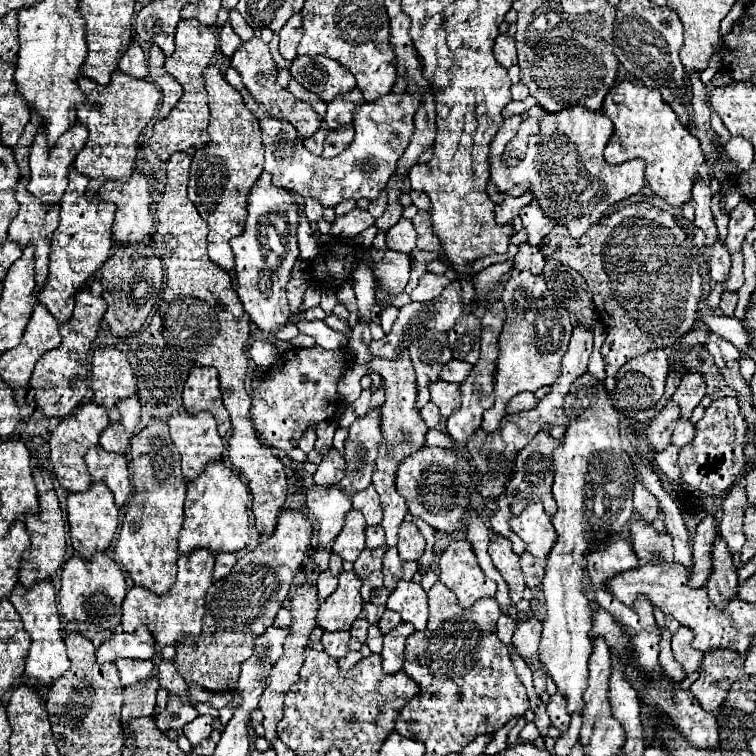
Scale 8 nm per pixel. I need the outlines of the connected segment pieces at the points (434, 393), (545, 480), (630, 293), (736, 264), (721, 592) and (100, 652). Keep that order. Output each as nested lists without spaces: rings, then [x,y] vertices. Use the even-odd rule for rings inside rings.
[[[437,380],[431,388],[431,402],[439,406],[441,416],[451,416],[461,408],[461,388],[459,384]]]
[[[539,432],[529,446],[525,446],[521,452],[517,452],[515,458],[515,472],[507,484],[507,500],[509,500],[509,508],[511,508],[511,516],[517,516],[519,512],[525,510],[525,506],[533,504],[533,502],[541,502],[545,506],[545,512],[549,516],[555,514],[555,500],[551,494],[551,482],[553,482],[553,450],[557,448],[557,444],[561,444],[561,440],[549,436],[549,432]]]
[[[639,202],[605,216],[601,224],[595,224],[593,228],[589,228],[589,232],[585,232],[585,236],[577,240],[567,234],[569,232],[565,228],[553,228],[545,236],[541,252],[547,258],[557,258],[567,266],[573,266],[573,270],[577,270],[585,278],[589,290],[593,292],[599,320],[607,332],[601,348],[607,376],[616,376],[621,366],[635,356],[647,354],[649,350],[657,348],[671,348],[693,328],[697,320],[697,306],[703,298],[701,266],[691,252],[687,234],[681,226],[677,226],[675,218],[669,212],[659,210],[647,202]]]
[[[731,254],[731,270],[723,282],[719,282],[725,292],[737,292],[743,284],[743,254]]]
[[[719,534],[713,540],[711,562],[713,562],[713,568],[711,568],[711,576],[705,588],[709,592],[709,600],[713,600],[717,608],[721,608],[721,604],[725,604],[729,596],[737,594],[737,568],[733,566],[727,544]]]
[[[141,626],[133,634],[113,632],[109,640],[97,648],[97,664],[115,662],[117,658],[133,658],[133,660],[147,660],[153,658],[153,636],[151,632]]]

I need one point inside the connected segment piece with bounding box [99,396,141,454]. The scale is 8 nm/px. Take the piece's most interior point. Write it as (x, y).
(117, 438)

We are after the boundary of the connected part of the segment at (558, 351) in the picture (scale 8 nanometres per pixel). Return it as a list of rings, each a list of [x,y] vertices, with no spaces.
[[[513,270],[509,276],[501,296],[507,318],[499,334],[499,356],[493,382],[495,404],[483,414],[483,430],[491,434],[499,430],[505,408],[513,396],[519,392],[537,392],[541,386],[557,382],[561,376],[561,358],[573,332],[569,312],[553,300],[543,276],[535,276],[529,270]]]

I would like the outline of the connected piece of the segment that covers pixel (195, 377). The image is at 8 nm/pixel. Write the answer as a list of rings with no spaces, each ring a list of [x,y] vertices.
[[[193,366],[189,370],[189,378],[183,386],[183,408],[189,414],[211,412],[217,420],[217,428],[219,428],[221,436],[225,436],[227,430],[231,428],[229,414],[227,414],[223,400],[221,400],[215,368]]]

